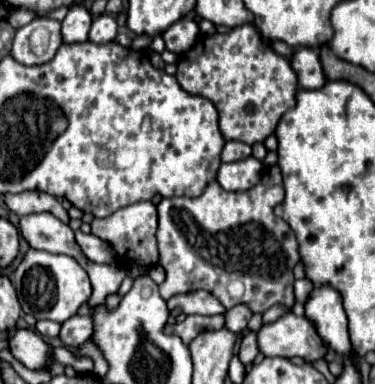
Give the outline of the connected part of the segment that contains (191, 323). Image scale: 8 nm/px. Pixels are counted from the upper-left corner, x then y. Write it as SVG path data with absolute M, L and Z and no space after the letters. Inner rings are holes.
M192 314L186 316L184 322L174 324L176 328L176 336L182 338L182 342L188 346L200 332L204 330L220 330L224 328L224 314L214 314L214 316L200 316L200 314Z

